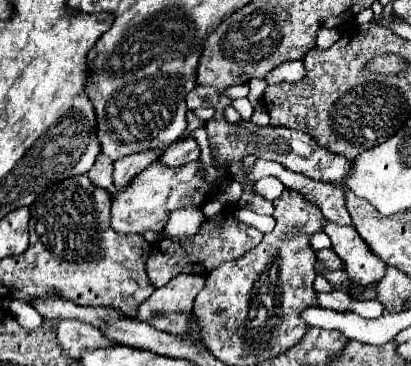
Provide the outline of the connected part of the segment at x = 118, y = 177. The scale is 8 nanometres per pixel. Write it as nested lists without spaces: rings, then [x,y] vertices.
[[[154,149],[154,151],[134,153],[134,155],[128,155],[128,157],[118,159],[118,161],[114,163],[114,173],[112,173],[112,177],[114,177],[114,187],[116,187],[114,195],[120,193],[120,191],[124,191],[124,189],[130,185],[130,181],[132,181],[140,171],[144,171],[152,161],[158,159],[160,153],[162,153],[162,149]]]

